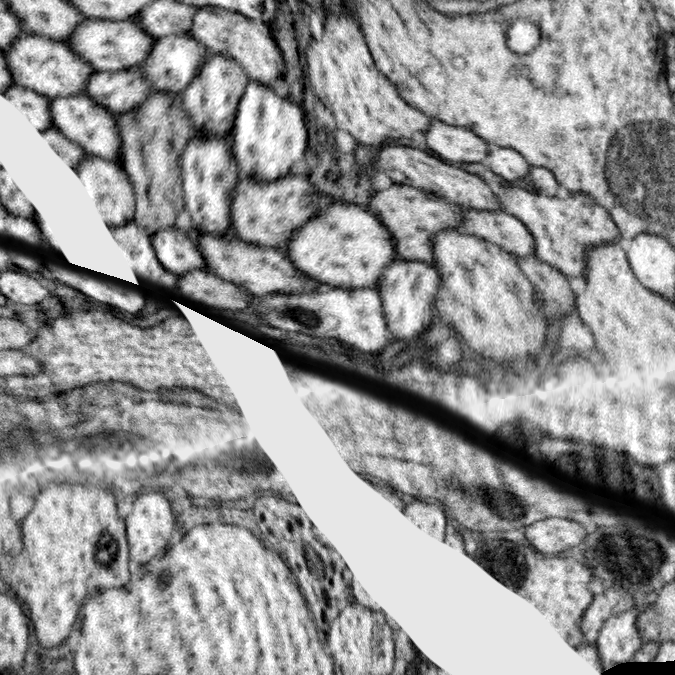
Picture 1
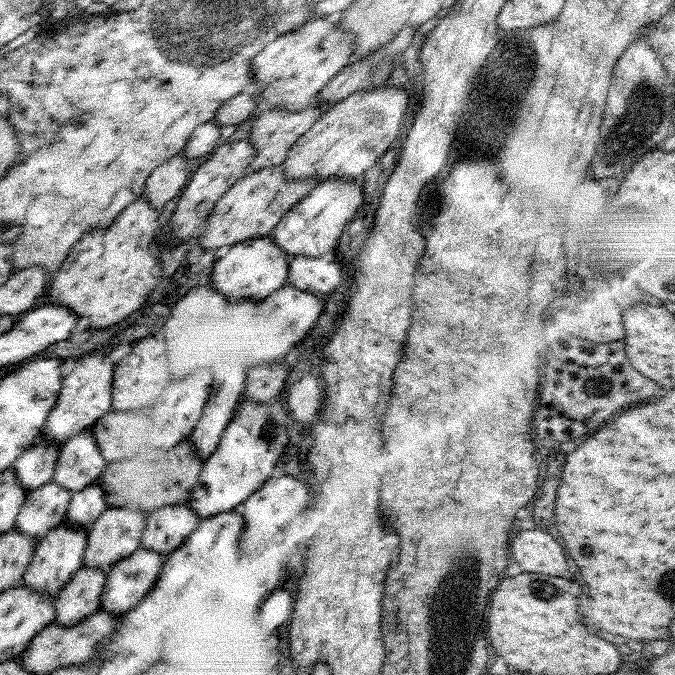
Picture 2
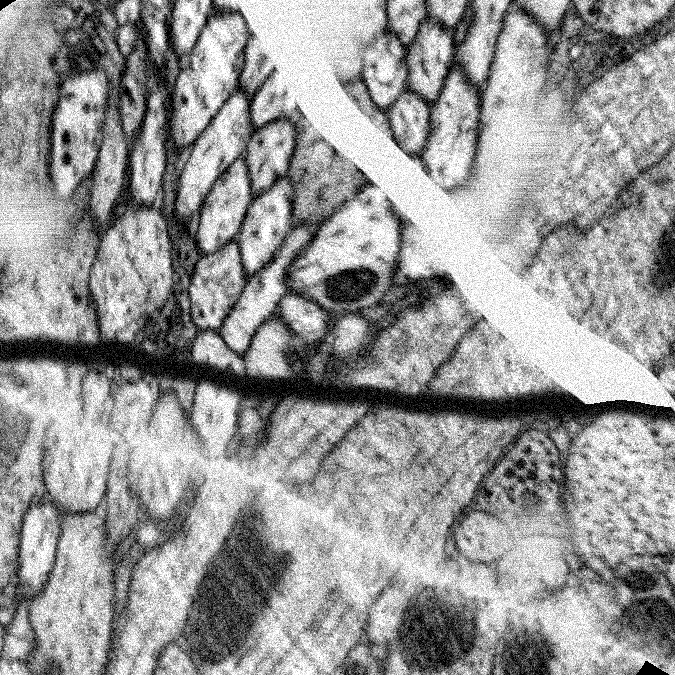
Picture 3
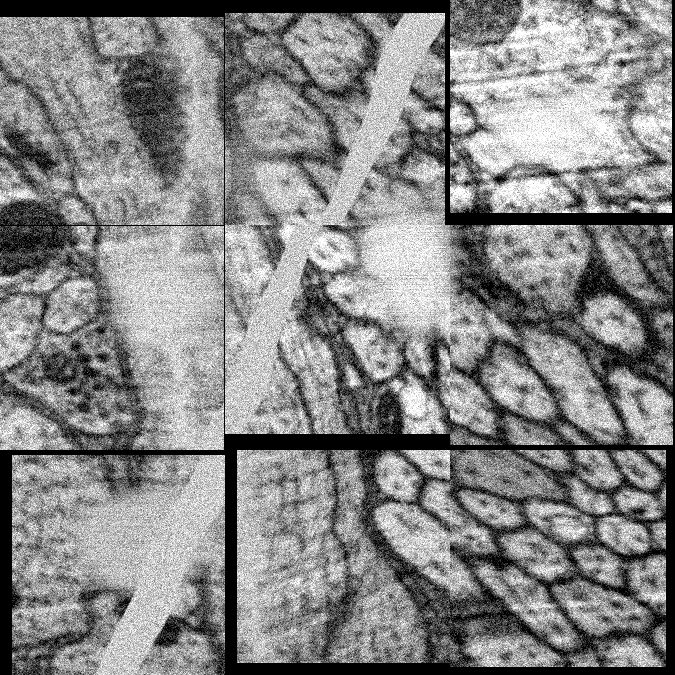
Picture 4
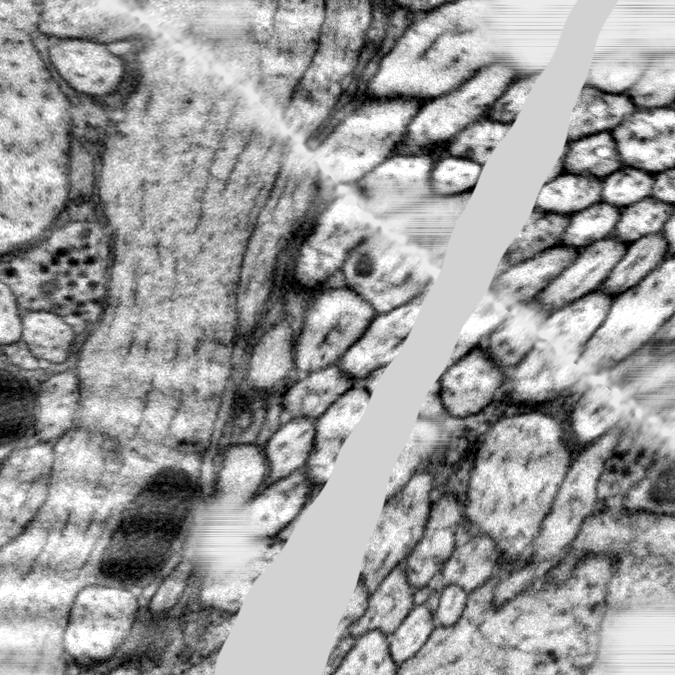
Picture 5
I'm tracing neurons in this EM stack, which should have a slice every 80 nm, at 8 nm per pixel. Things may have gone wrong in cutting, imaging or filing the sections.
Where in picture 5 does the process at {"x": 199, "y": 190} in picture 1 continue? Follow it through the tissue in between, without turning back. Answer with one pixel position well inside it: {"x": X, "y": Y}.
{"x": 389, "y": 336}

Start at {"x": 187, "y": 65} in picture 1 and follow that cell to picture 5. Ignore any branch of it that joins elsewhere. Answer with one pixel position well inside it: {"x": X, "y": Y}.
{"x": 583, "y": 275}

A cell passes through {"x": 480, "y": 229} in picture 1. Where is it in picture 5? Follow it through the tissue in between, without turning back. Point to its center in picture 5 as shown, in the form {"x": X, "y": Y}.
{"x": 386, "y": 609}

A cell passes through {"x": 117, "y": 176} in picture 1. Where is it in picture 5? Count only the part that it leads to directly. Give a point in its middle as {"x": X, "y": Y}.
{"x": 453, "y": 175}

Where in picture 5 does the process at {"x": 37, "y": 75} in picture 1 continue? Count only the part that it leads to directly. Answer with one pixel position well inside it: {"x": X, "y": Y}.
{"x": 626, "y": 185}

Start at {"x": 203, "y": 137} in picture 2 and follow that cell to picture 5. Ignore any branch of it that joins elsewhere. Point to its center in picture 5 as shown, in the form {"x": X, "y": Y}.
{"x": 452, "y": 601}

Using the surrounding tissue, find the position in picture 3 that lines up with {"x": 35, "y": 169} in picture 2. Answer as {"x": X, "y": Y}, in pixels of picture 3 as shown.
{"x": 15, "y": 271}

